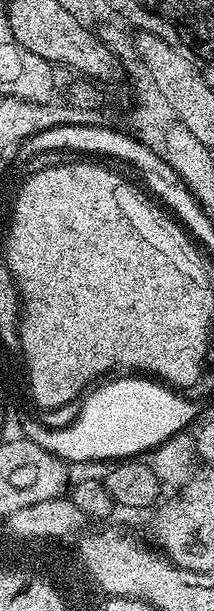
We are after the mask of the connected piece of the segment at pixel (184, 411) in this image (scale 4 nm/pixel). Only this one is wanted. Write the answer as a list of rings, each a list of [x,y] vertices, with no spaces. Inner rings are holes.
[[[137,375],[122,377],[125,377],[122,381],[98,384],[98,389],[93,394],[90,392],[80,402],[81,410],[70,425],[65,425],[62,429],[48,429],[43,422],[32,417],[32,412],[25,411],[21,417],[20,432],[25,439],[34,441],[66,463],[108,462],[110,459],[129,459],[147,449],[155,448],[167,438],[182,432],[195,417],[194,402],[178,395],[172,388]]]

